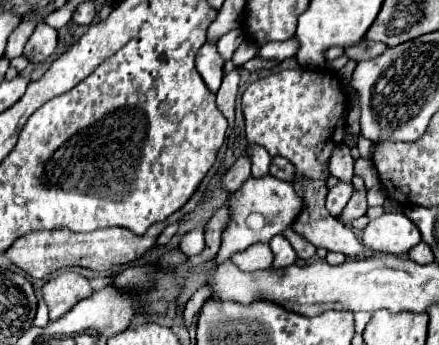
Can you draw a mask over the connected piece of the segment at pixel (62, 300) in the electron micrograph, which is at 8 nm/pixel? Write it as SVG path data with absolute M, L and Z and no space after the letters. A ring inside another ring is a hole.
M63 271L43 285L43 299L49 307L49 319L55 321L67 313L77 301L91 297L93 289L85 277L73 271Z

